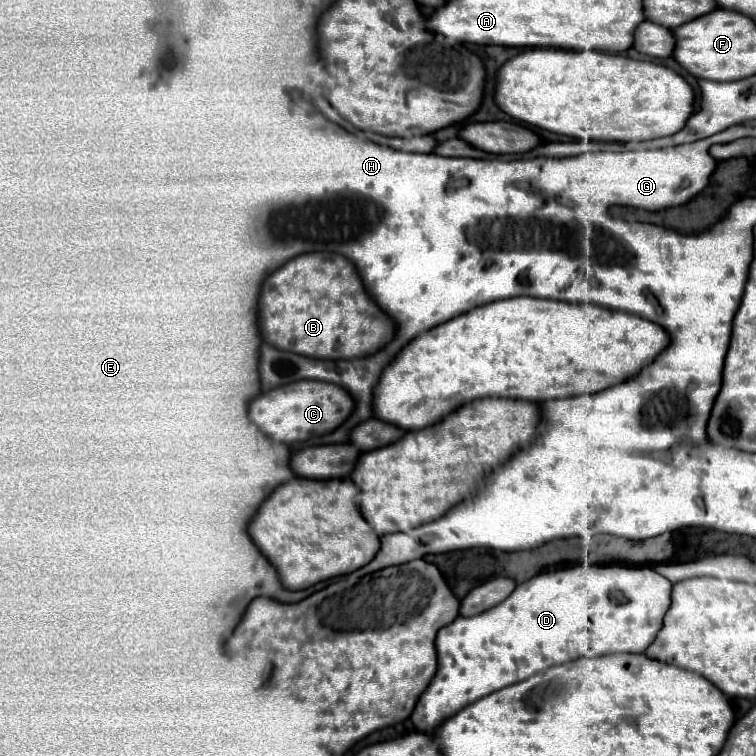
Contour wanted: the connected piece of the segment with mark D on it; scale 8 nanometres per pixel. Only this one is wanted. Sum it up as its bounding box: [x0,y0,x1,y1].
[411,565,673,733]

